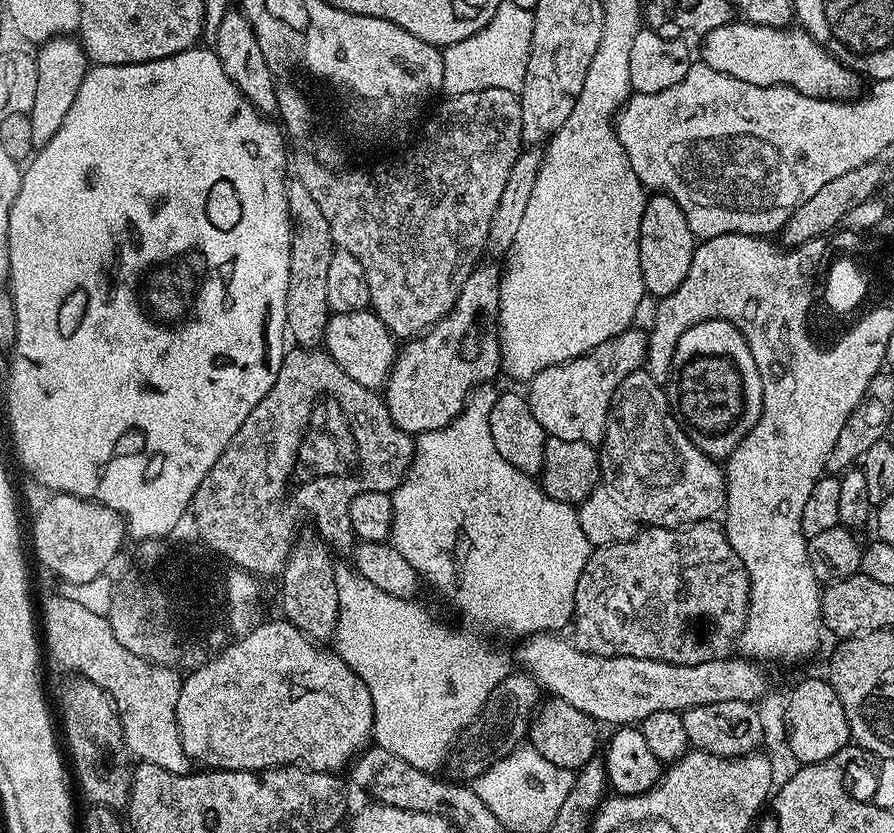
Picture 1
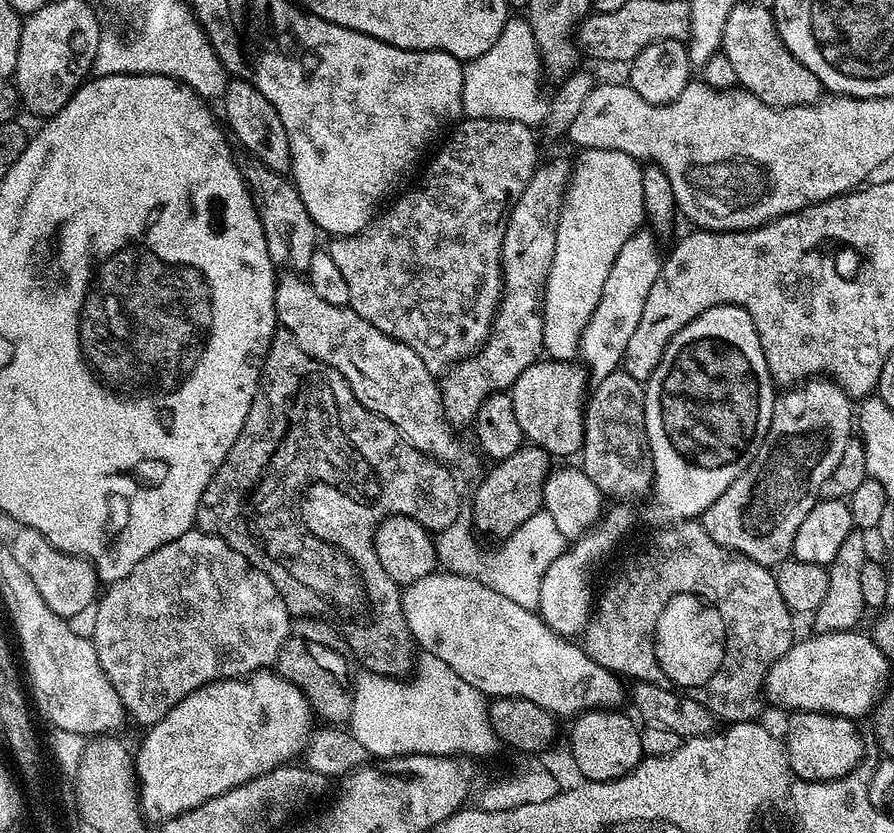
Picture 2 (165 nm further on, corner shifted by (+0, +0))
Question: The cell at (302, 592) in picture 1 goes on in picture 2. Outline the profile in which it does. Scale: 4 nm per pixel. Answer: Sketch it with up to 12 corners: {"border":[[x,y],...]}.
{"border":[[329,621],[293,623],[277,672],[334,726],[353,710],[355,677]]}

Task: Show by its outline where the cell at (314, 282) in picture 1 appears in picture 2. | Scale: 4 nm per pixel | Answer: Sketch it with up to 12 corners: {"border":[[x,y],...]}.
{"border":[[242,160],[273,265],[307,273],[316,223],[296,185]]}

